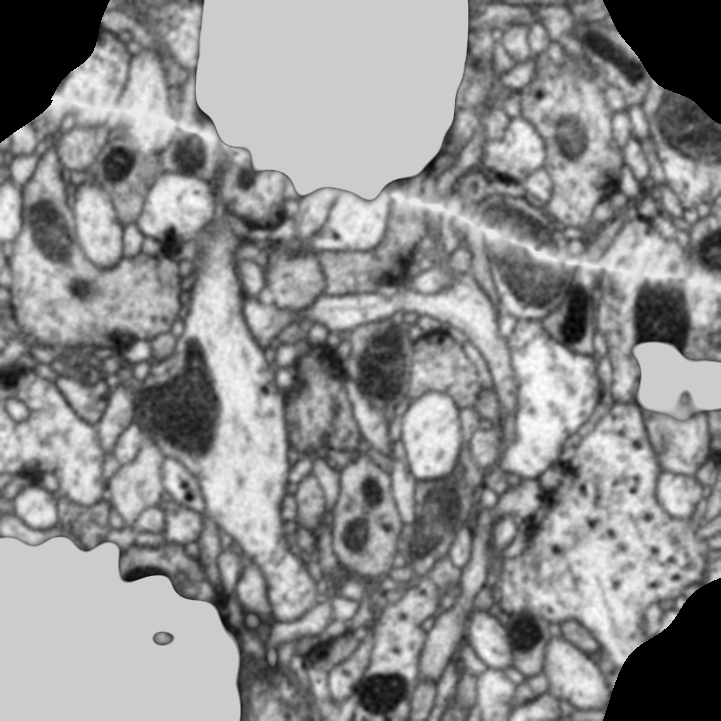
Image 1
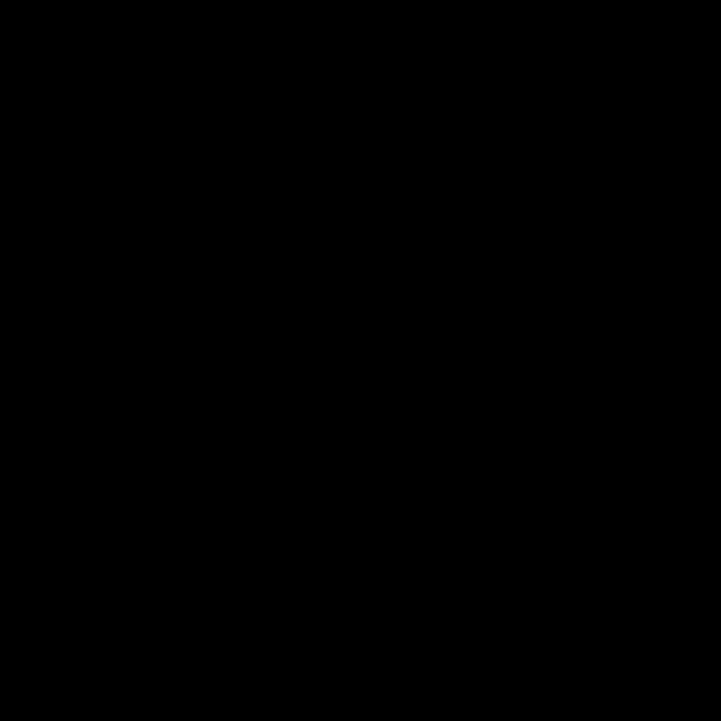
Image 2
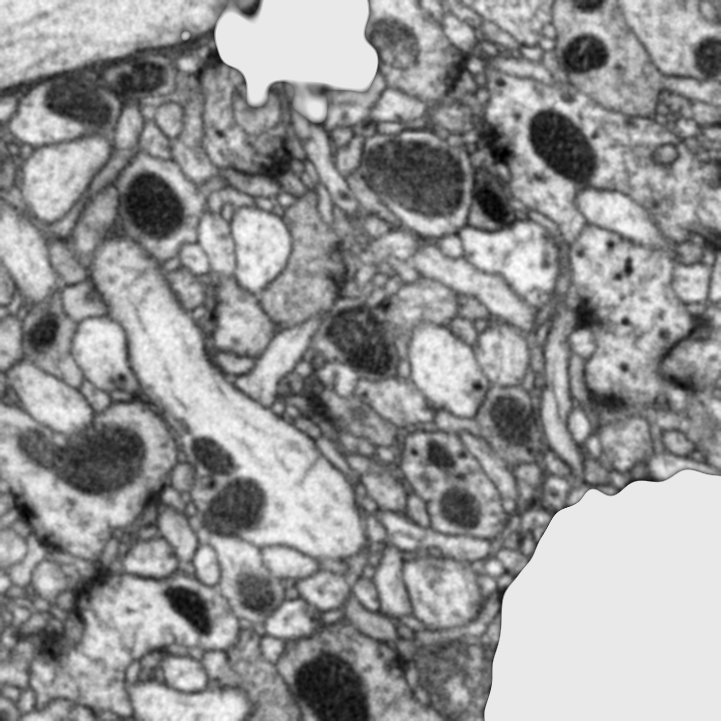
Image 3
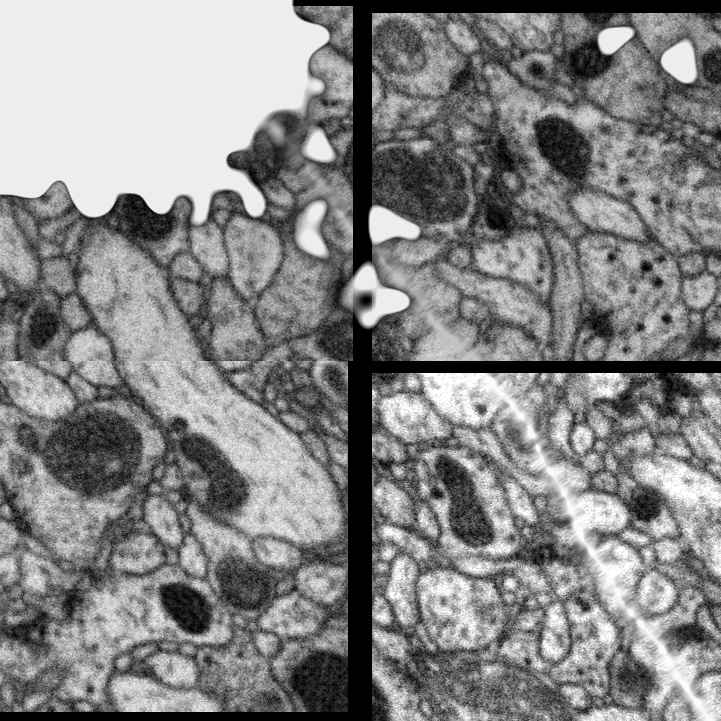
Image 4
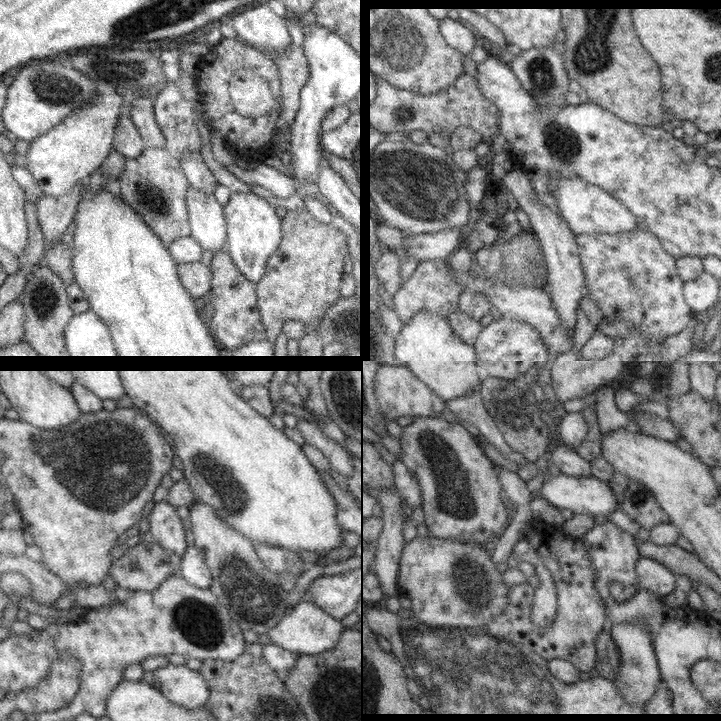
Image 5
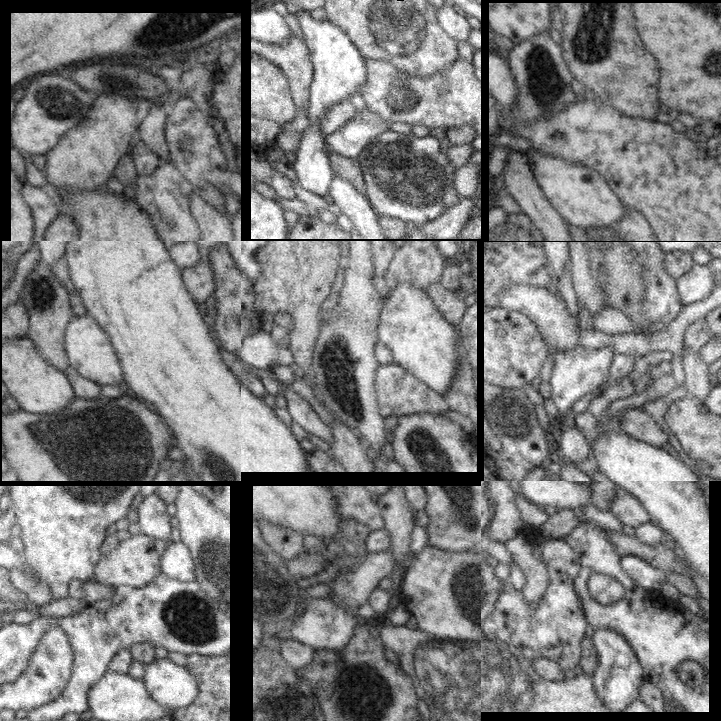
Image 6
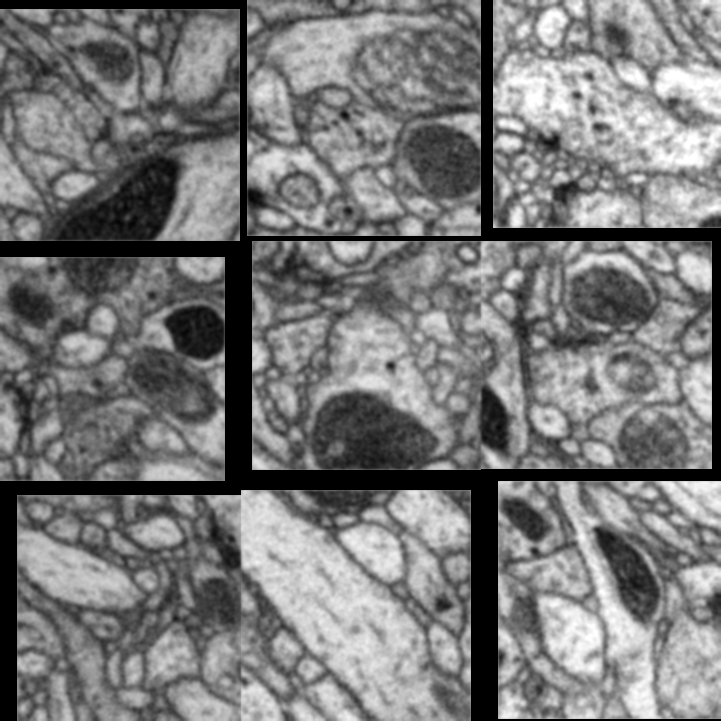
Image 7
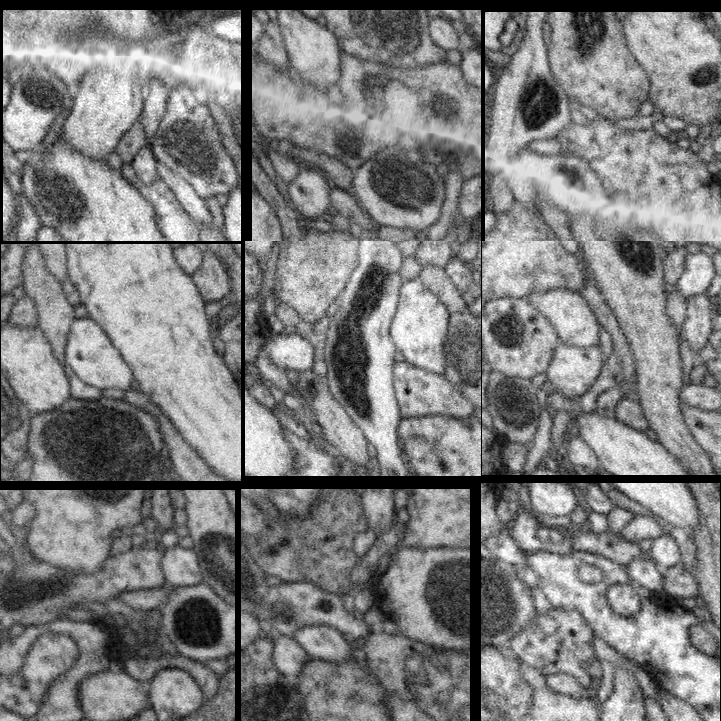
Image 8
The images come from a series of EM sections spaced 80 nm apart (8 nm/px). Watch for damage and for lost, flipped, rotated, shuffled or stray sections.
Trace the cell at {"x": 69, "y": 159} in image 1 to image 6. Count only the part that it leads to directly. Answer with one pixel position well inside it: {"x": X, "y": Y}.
{"x": 13, "y": 323}

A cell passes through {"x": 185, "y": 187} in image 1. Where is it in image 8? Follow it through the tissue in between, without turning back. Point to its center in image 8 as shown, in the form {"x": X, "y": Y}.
{"x": 88, "y": 353}

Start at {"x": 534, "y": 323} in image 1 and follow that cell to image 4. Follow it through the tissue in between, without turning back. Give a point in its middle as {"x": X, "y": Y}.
{"x": 523, "y": 256}

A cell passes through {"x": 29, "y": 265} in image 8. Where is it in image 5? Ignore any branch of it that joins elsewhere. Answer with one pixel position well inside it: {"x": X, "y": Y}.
{"x": 47, "y": 312}

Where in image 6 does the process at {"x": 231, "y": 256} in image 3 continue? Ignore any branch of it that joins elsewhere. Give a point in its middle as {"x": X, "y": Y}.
{"x": 216, "y": 231}

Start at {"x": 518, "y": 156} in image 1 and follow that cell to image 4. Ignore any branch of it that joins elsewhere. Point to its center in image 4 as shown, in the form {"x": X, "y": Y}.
{"x": 333, "y": 82}

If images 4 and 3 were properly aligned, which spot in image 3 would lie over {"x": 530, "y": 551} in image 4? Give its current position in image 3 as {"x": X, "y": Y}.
{"x": 516, "y": 534}

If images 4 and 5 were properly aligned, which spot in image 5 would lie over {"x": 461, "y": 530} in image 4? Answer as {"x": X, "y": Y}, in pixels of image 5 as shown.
{"x": 449, "y": 505}

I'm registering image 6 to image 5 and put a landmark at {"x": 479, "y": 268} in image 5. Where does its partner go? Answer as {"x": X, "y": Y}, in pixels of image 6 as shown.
{"x": 465, "y": 250}

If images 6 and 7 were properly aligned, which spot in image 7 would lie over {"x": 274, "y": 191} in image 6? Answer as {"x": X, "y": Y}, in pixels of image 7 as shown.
{"x": 15, "y": 26}

